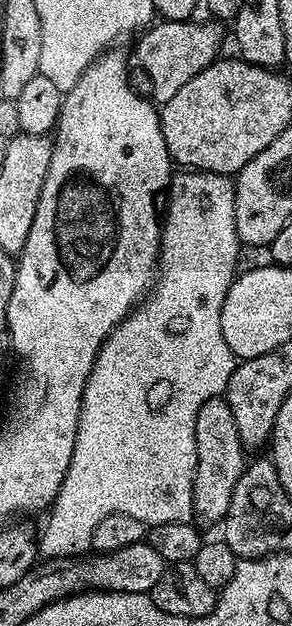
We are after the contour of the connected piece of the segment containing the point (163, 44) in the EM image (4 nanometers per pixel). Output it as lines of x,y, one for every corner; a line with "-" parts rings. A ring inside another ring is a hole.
193,18
154,23
144,33
146,36
138,42
137,60
141,63
150,86
153,87
151,96
158,105
163,106
168,100
175,98
175,94
179,94
179,90
183,90
183,86
187,86
187,82
195,78
195,74
199,74
208,64
218,59
220,52
217,51
221,48
222,25
216,19
204,19
198,24

